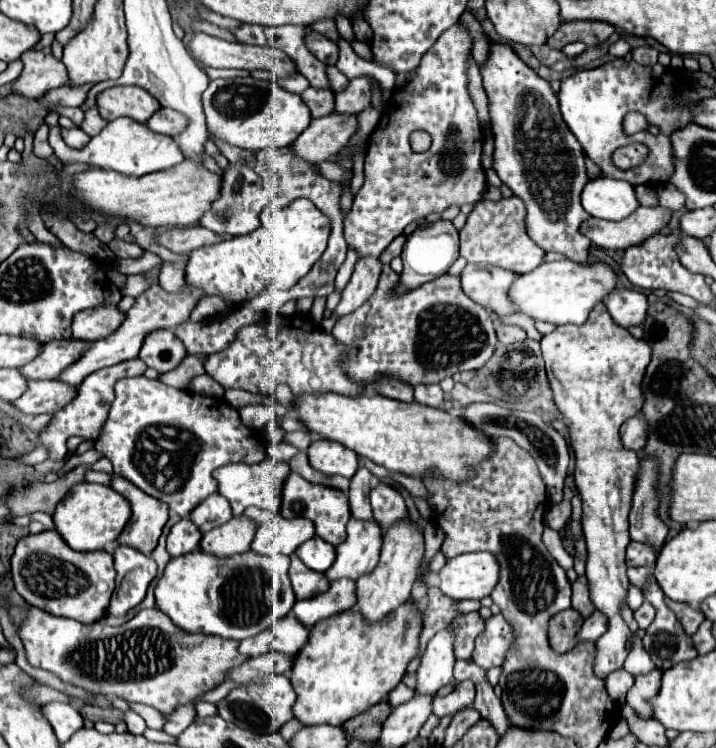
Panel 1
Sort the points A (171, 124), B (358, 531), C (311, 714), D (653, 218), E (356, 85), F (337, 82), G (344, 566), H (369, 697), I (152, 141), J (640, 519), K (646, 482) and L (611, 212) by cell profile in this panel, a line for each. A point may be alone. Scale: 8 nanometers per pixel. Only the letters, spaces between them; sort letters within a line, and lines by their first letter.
A
B G
C H
D
E
F
I
J K
L

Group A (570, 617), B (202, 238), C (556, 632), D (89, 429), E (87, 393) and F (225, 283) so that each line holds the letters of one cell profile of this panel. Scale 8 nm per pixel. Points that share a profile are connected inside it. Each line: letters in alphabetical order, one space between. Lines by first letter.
A C
B
D E
F

